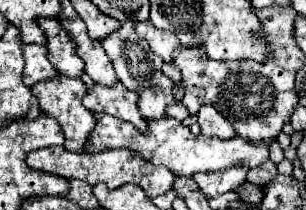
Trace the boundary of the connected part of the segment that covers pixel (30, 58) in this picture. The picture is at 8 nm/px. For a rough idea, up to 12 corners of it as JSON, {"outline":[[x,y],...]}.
{"outline":[[25,44],[25,86],[59,78],[47,48]]}

